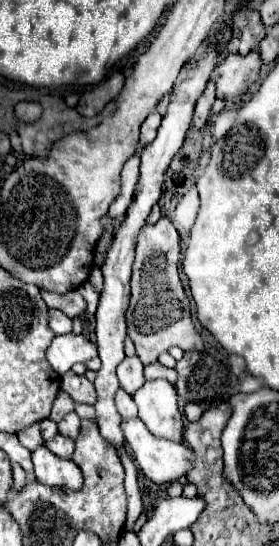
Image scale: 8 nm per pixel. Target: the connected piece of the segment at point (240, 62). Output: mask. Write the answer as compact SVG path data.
M256 50L248 52L246 56L228 54L226 60L218 66L218 78L216 78L218 98L230 104L238 102L240 96L248 90L248 86L258 80L260 66L262 62Z

